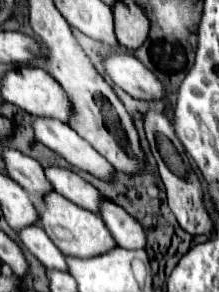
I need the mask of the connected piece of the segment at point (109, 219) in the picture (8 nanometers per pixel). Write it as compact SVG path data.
M103 200L101 206L101 218L113 238L117 240L117 246L121 248L145 248L147 246L147 232L135 220L127 210L119 208L117 204Z

